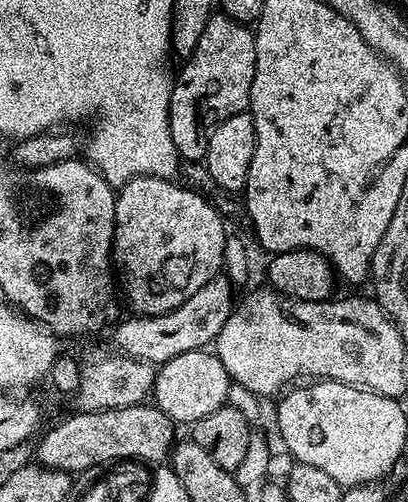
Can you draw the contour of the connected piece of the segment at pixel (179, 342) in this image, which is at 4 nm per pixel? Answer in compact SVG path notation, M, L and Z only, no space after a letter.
M217 275L207 280L207 284L203 284L203 288L195 292L195 296L183 300L179 308L162 314L129 316L126 322L118 321L117 331L113 334L113 342L117 345L114 347L126 358L154 364L171 360L183 352L195 352L212 347L234 308L233 293L235 290L231 281L224 275Z

